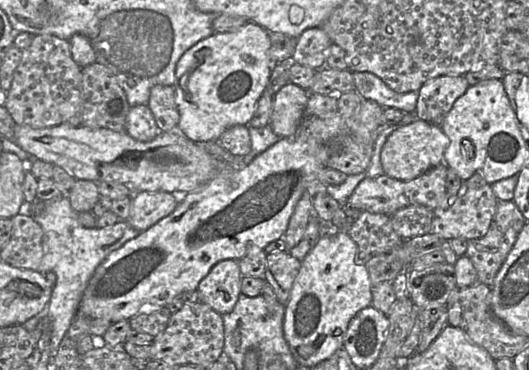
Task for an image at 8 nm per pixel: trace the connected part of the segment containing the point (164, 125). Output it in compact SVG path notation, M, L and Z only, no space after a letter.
M155 85L150 90L148 107L161 131L170 131L177 127L180 114L175 102L173 86Z

